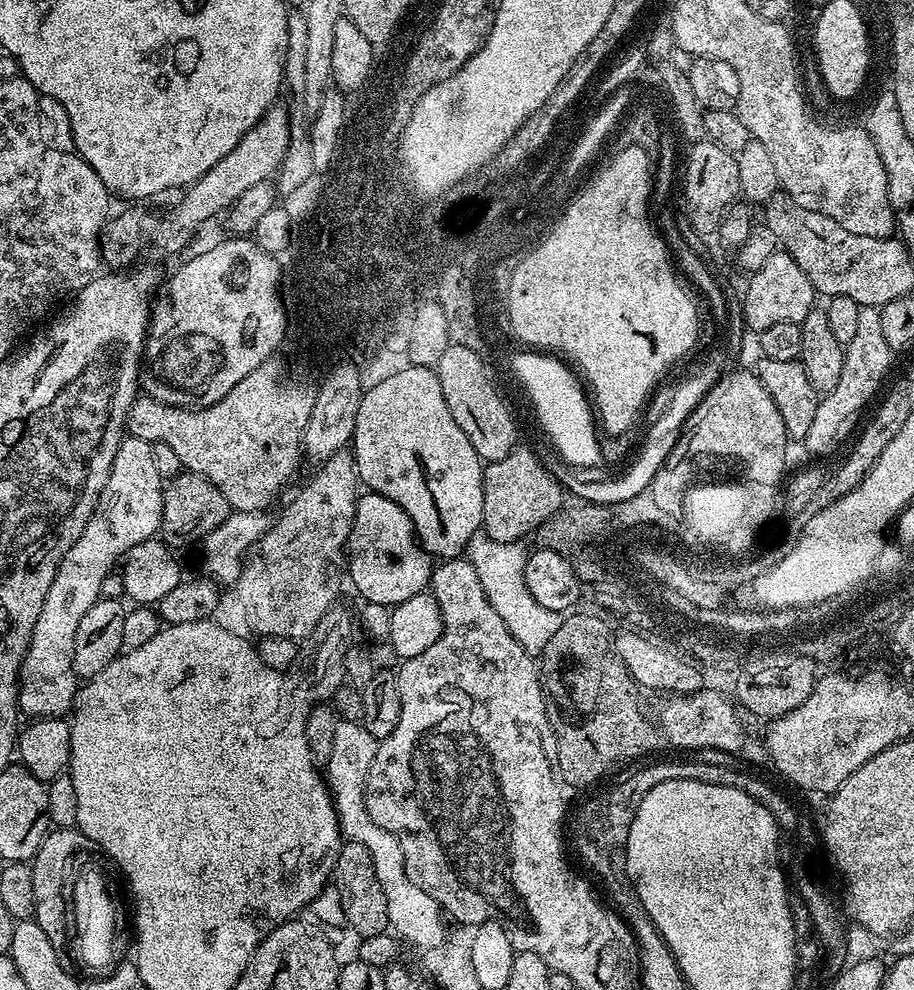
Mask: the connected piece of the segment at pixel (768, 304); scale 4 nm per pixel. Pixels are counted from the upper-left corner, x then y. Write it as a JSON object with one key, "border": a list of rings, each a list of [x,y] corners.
{"border":[[[777,250],[766,258],[766,262],[747,277],[748,289],[742,292],[742,303],[744,306],[744,322],[753,333],[759,334],[766,331],[770,326],[778,322],[794,322],[801,324],[810,314],[812,309],[817,307],[818,293],[816,288],[802,274],[802,266],[790,258],[783,250]]]}

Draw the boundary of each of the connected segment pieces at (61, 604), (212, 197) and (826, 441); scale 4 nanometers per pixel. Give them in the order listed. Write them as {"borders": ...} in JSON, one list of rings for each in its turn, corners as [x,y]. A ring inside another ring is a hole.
{"borders":[[[[125,435],[96,508],[74,546],[62,558],[54,582],[50,582],[46,602],[42,602],[42,614],[34,622],[18,677],[18,708],[23,715],[25,712],[28,718],[64,718],[71,713],[78,691],[78,677],[72,669],[78,622],[82,622],[90,606],[102,599],[102,582],[129,550],[161,531],[165,485],[154,466],[152,444]]],[[[277,102],[269,108],[268,113],[263,116],[201,180],[195,180],[187,185],[184,197],[169,210],[164,212],[147,212],[144,206],[128,206],[121,216],[113,215],[105,223],[102,233],[100,254],[103,263],[112,270],[124,270],[140,256],[140,248],[153,248],[164,256],[172,256],[180,252],[192,240],[192,235],[207,222],[211,216],[223,213],[232,207],[232,203],[250,186],[271,181],[279,173],[282,162],[286,156],[286,150],[290,146],[290,118],[289,109]],[[116,216],[116,217],[115,217]],[[109,264],[109,265],[108,265]]],[[[861,307],[858,310],[858,331],[844,350],[842,362],[842,378],[838,378],[838,386],[834,390],[823,393],[818,414],[814,414],[814,423],[810,425],[810,434],[806,434],[803,447],[808,447],[812,452],[831,453],[836,443],[840,440],[840,431],[844,424],[848,424],[869,403],[868,393],[876,387],[881,372],[888,364],[888,357],[894,350],[886,346],[886,338],[882,335],[882,322],[880,321],[879,308]]]]}

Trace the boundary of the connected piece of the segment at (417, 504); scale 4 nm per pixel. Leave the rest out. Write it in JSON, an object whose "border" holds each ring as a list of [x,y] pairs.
{"border":[[[397,367],[389,371],[378,385],[369,387],[359,397],[359,402],[350,443],[350,451],[356,457],[359,483],[367,491],[382,494],[406,510],[416,538],[429,556],[441,561],[463,557],[468,543],[481,531],[484,523],[484,464],[474,446],[470,446],[470,438],[466,438],[458,422],[454,422],[454,414],[450,414],[450,406],[446,406],[446,398],[442,398],[442,382],[438,382],[435,371],[431,368]]]}

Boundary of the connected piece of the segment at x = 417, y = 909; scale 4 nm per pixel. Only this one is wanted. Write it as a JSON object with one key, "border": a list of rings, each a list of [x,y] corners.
{"border":[[[343,724],[336,732],[336,747],[332,758],[332,776],[329,778],[335,785],[334,802],[336,816],[340,819],[341,833],[354,842],[362,842],[366,850],[374,858],[374,870],[378,870],[378,882],[382,882],[382,890],[386,894],[388,907],[388,923],[397,937],[401,936],[408,944],[418,950],[425,950],[445,943],[445,917],[442,915],[440,903],[426,890],[418,890],[414,882],[406,874],[406,862],[402,858],[402,846],[390,830],[382,830],[382,826],[374,826],[374,818],[366,810],[366,778],[370,774],[370,762],[373,749],[378,741],[370,730]]]}

